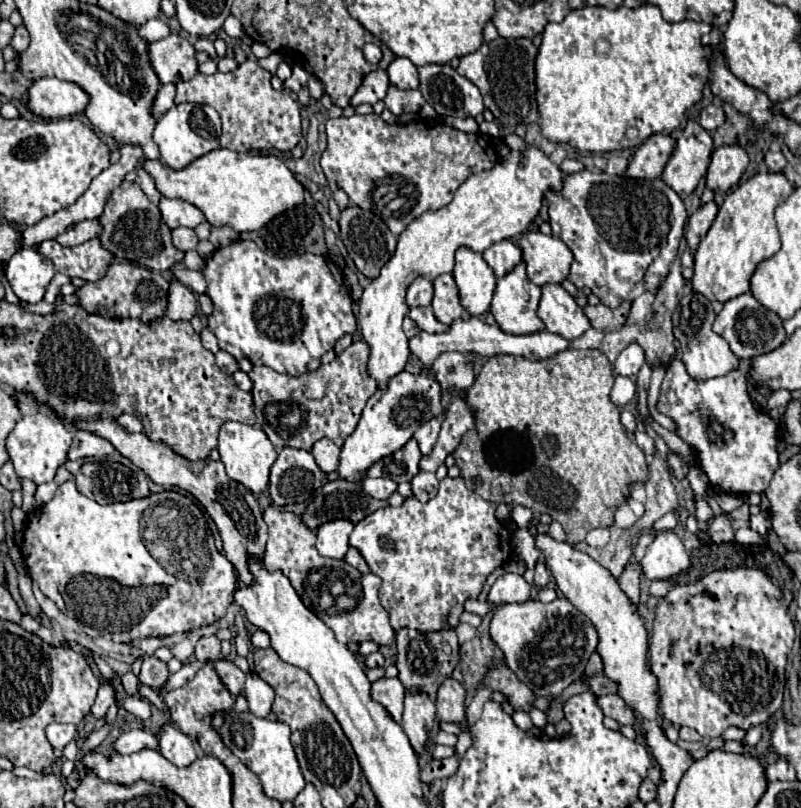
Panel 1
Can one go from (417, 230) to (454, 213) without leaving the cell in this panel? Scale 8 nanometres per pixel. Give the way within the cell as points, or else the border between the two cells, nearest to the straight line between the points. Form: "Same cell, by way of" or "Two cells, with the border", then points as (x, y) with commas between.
Same cell, by way of (436, 228)

